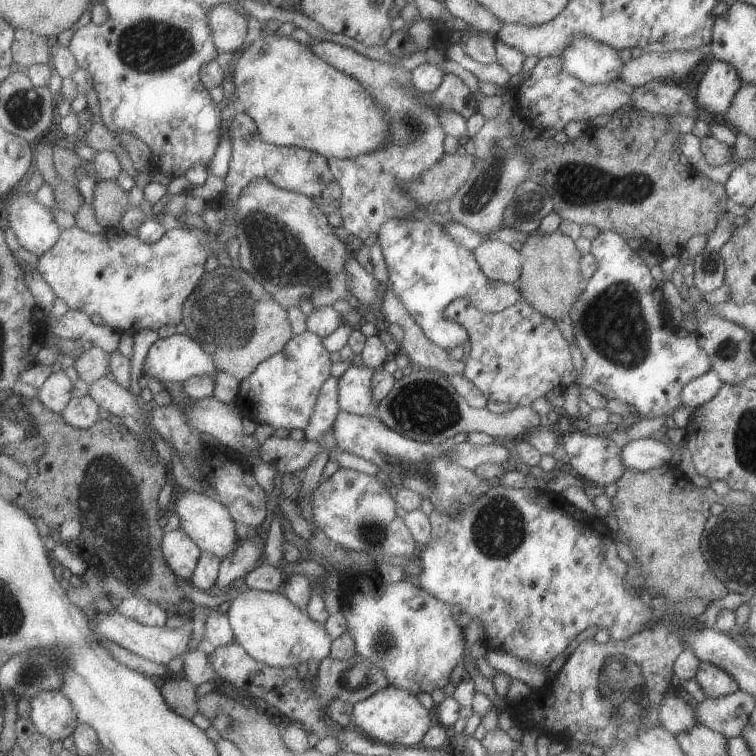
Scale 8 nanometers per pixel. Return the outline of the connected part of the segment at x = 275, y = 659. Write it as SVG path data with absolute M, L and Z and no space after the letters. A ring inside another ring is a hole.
M247 589L243 591L230 605L227 615L230 618L234 635L239 644L258 661L270 664L272 667L295 667L301 662L319 660L322 662L332 653L334 640L328 635L325 625L315 622L307 611L301 610L296 603L291 602L286 595L276 591Z

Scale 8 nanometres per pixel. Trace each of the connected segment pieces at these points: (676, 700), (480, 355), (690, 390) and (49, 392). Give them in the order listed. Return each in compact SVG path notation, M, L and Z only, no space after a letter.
M671 691L660 701L658 720L667 732L674 735L687 732L698 723L693 708Z
M466 299L452 300L443 316L459 323L468 334L468 358L463 374L473 382L486 400L529 407L534 400L554 392L562 394L576 380L569 356L569 343L555 322L521 300L496 313L482 313Z
M709 369L682 387L680 392L682 404L693 409L709 402L723 383L719 375L713 369Z
M60 370L47 379L47 382L39 389L37 397L47 408L62 414L74 397L73 387L73 380Z

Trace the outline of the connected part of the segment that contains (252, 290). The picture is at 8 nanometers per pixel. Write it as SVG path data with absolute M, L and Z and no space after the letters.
M219 266L217 270L206 273L206 275L199 281L197 288L191 293L191 296L189 296L189 298L187 298L187 300L184 302L182 313L183 320L185 320L183 324L184 326L187 326L185 333L193 338L193 340L196 340L202 344L204 349L208 351L208 353L214 358L219 371L230 372L240 381L243 379L248 379L264 360L267 360L274 354L281 352L294 337L292 322L290 321L288 310L284 306L281 306L281 303L277 302L273 296L266 291L266 288L252 274L249 274L249 271L246 271L245 269L235 270L235 268L221 268L221 266Z

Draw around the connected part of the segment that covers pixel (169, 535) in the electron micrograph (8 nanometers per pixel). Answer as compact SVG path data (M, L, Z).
M182 528L167 532L162 540L162 551L180 580L192 580L202 550L187 532Z

